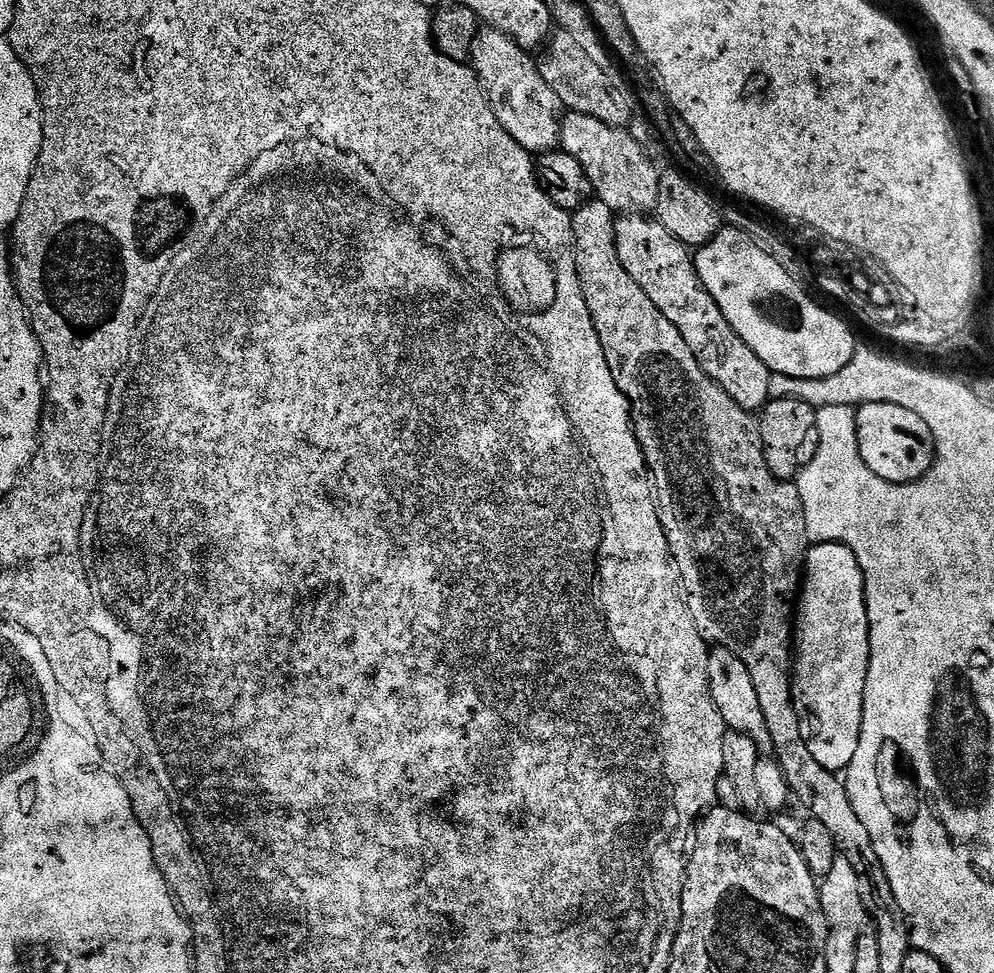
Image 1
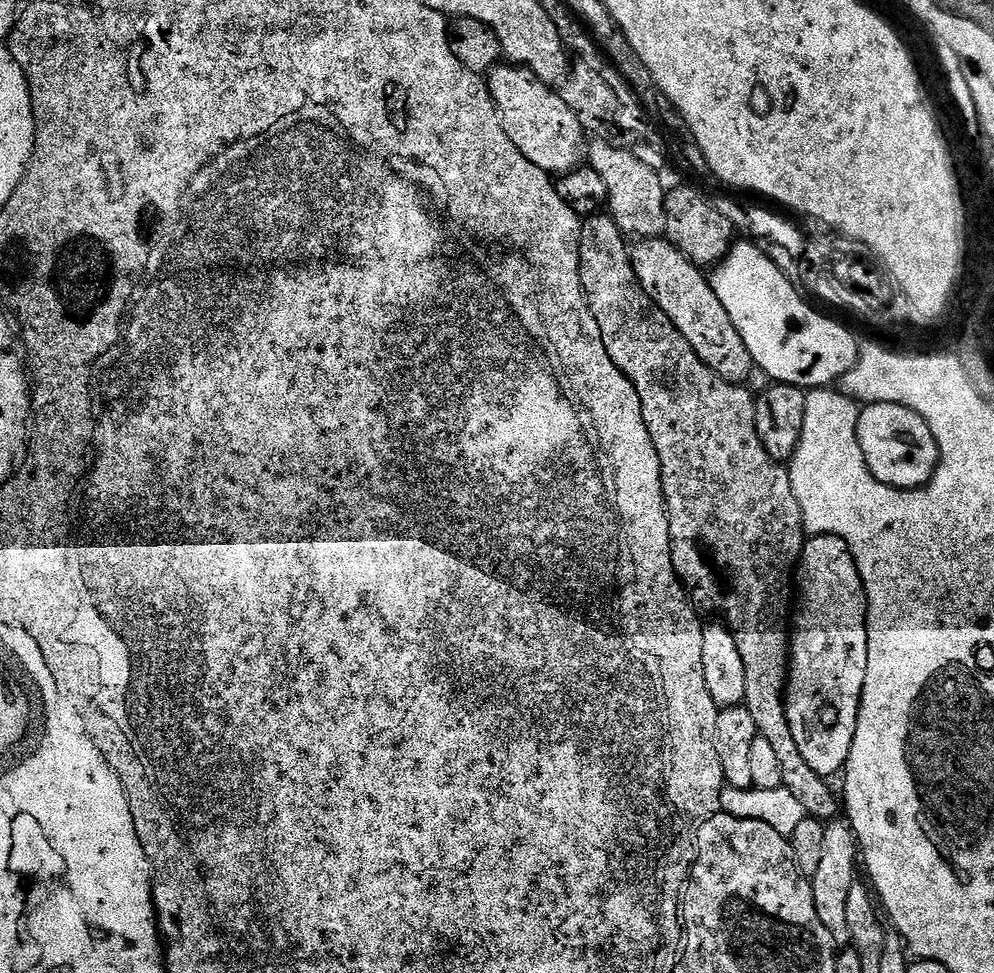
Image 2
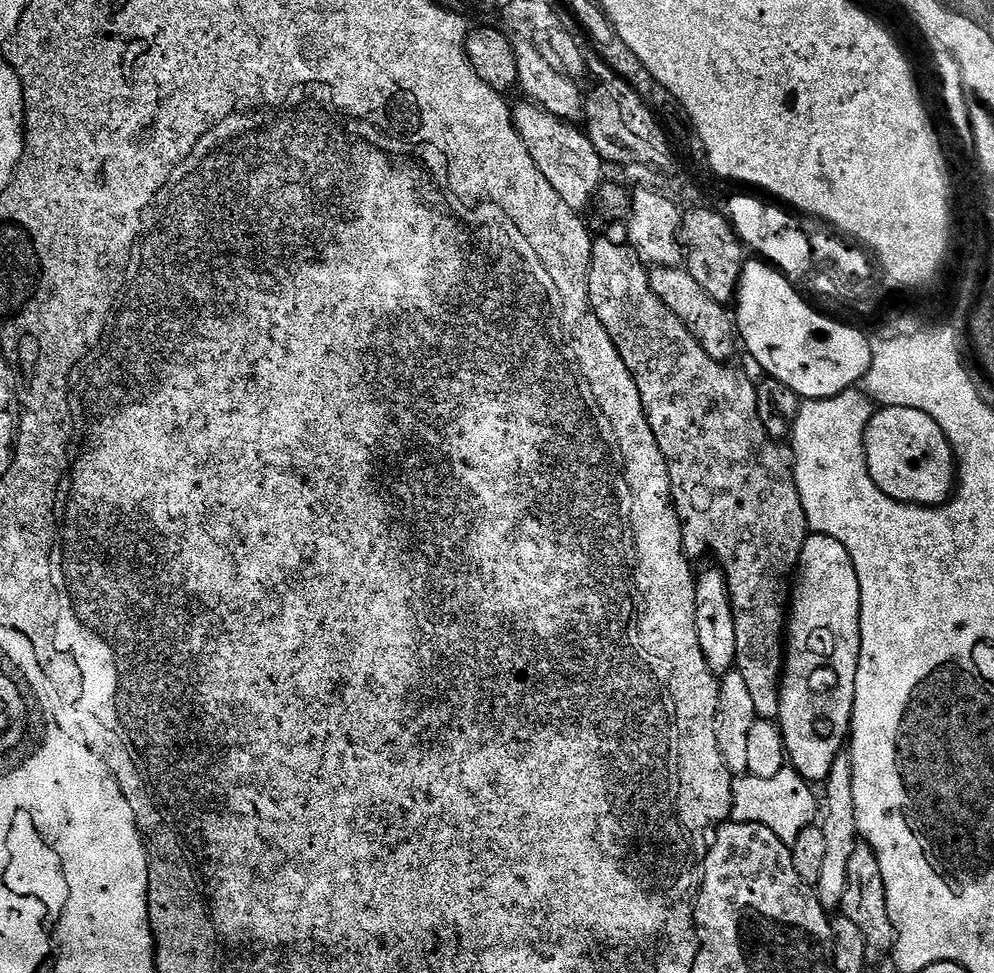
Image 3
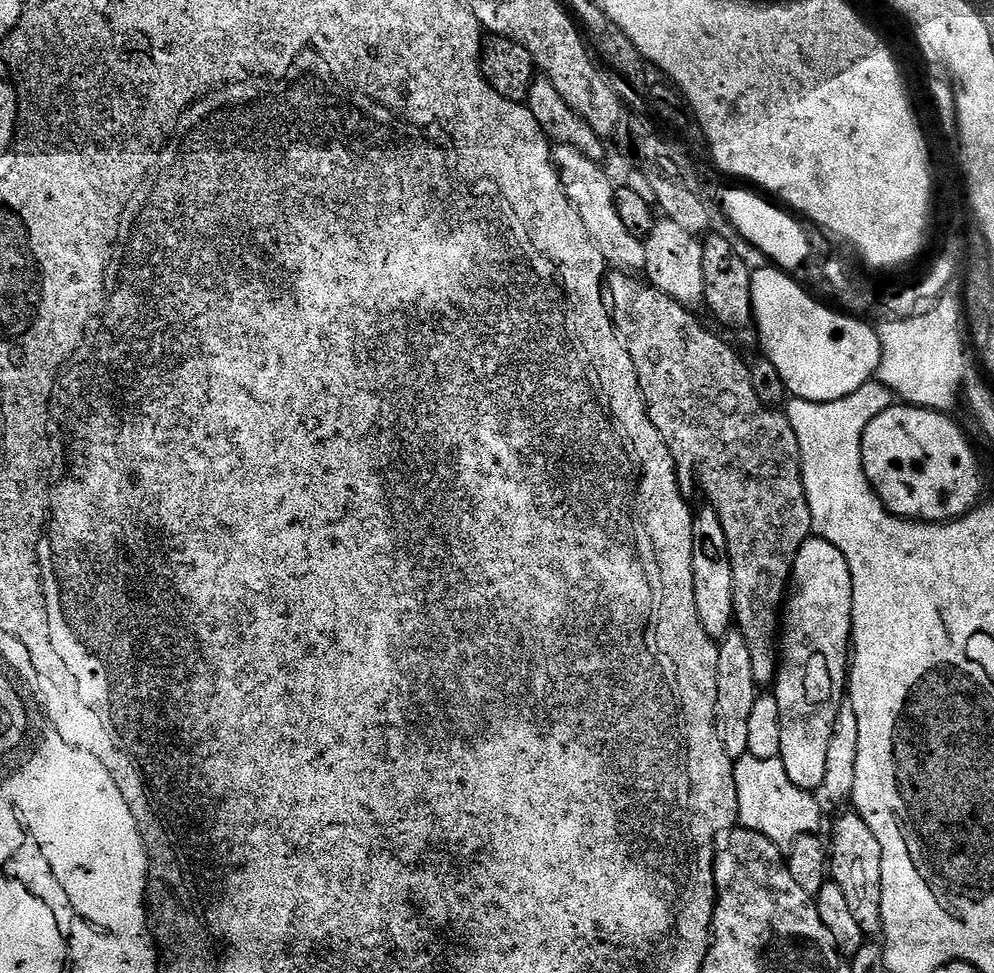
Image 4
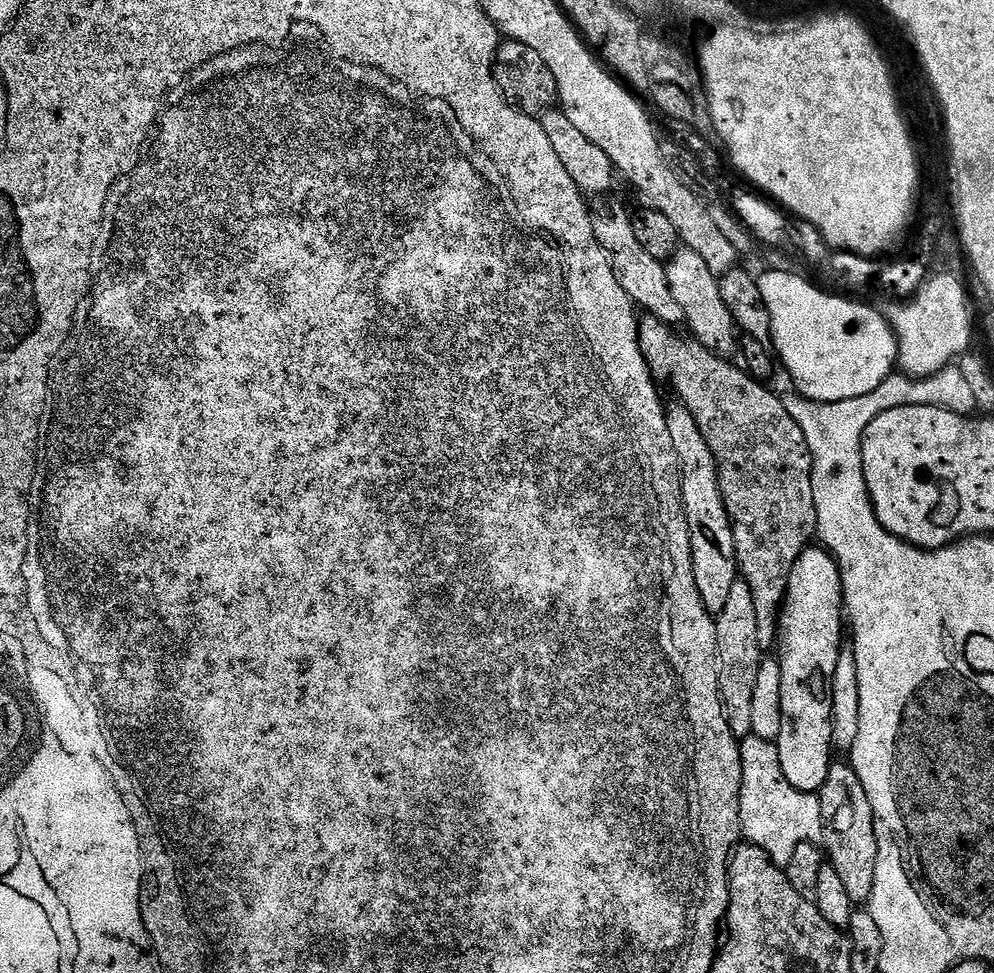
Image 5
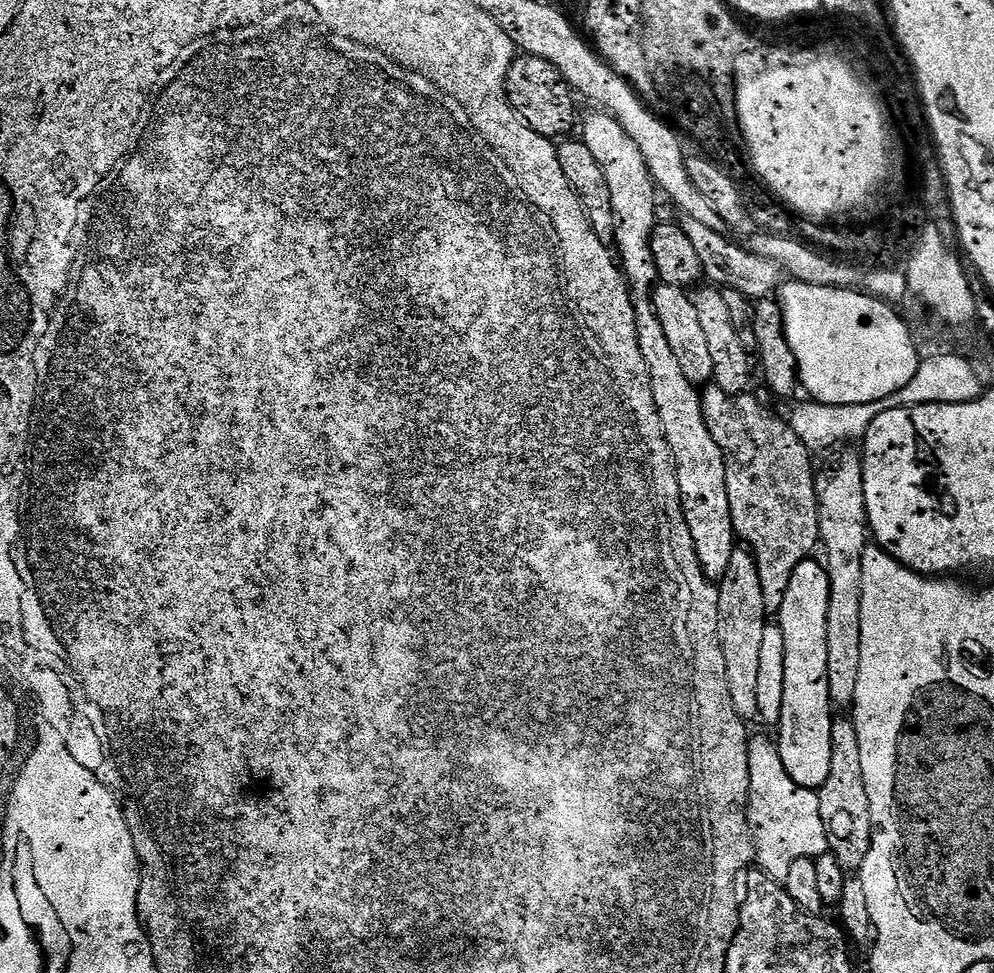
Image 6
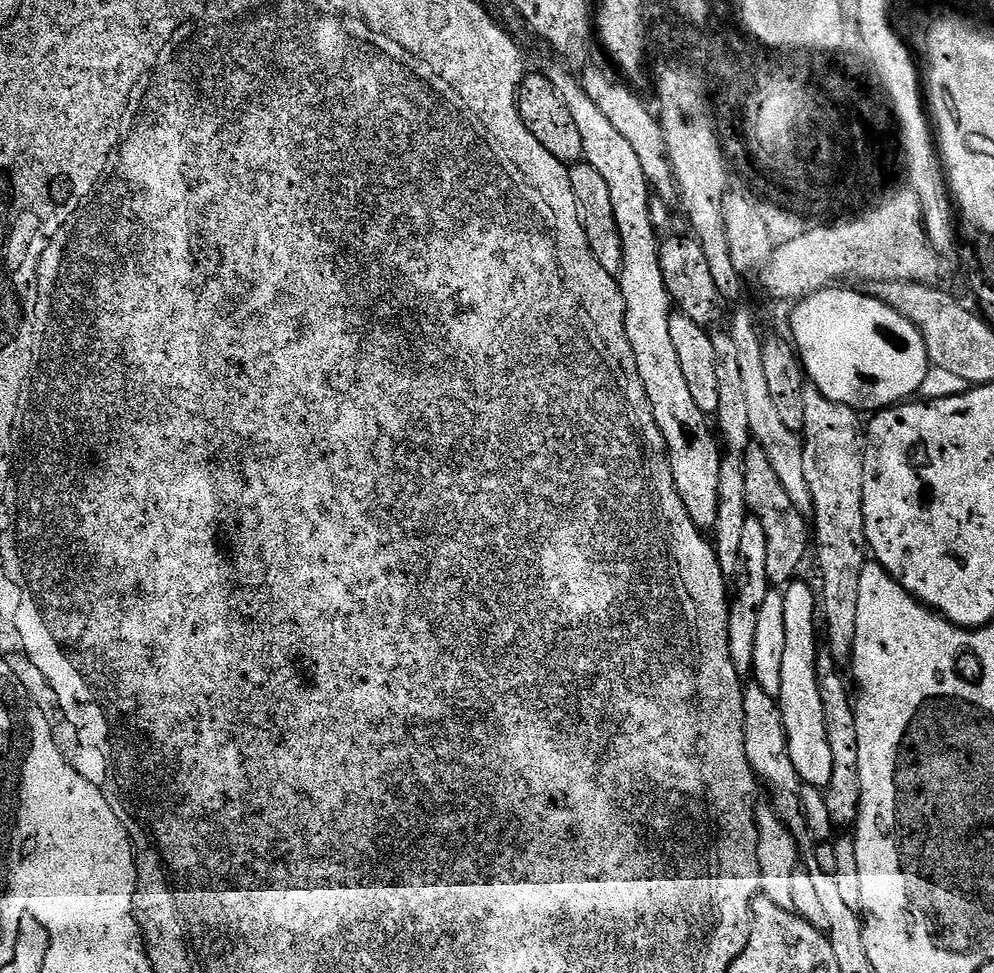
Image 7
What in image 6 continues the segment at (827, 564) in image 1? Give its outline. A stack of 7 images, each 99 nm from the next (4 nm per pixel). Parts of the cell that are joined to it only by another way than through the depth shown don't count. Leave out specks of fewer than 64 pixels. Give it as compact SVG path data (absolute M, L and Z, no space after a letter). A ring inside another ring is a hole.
M816 558L803 560L790 574L786 598L778 613L782 639L786 641L786 687L782 693L782 714L778 743L782 766L798 786L819 790L830 774L830 730L834 705L826 678L826 613L830 604L829 569Z

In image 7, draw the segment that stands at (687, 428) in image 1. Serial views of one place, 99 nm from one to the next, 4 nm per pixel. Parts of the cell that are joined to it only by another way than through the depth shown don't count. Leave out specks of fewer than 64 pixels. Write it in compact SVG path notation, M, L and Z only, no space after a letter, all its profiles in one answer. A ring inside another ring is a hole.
M759 446L749 447L744 455L744 473L746 474L746 502L749 513L758 522L762 522L762 530L766 530L766 574L769 585L787 586L797 579L796 571L810 548L810 524L790 502L790 494L786 494L786 486L778 480L770 458Z

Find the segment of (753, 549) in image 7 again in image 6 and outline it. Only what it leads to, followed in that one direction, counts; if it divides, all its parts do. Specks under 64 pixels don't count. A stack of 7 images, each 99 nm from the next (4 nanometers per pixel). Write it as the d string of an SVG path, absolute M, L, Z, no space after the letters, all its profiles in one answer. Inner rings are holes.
M737 546L730 557L730 567L718 581L720 597L718 598L718 638L722 642L722 654L726 657L726 682L730 682L730 698L734 702L734 710L745 722L755 721L758 717L758 661L762 647L762 630L769 623L770 613L766 606L766 598L762 598L762 582L758 578L758 566L747 547Z

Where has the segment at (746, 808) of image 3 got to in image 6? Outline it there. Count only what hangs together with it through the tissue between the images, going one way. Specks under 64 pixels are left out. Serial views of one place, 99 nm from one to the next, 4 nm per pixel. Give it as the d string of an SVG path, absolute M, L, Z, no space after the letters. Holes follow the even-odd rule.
M753 735L748 742L750 758L750 794L748 795L748 825L756 847L755 863L759 871L783 882L790 866L798 859L817 857L828 851L826 826L822 826L819 791L803 788L786 774L782 766L779 743L768 736Z

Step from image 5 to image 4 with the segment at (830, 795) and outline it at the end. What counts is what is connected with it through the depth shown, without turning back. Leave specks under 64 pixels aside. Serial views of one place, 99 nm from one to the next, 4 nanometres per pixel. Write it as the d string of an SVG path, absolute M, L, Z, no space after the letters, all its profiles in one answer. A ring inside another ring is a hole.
M854 810L836 820L830 840L830 876L835 884L842 886L842 894L850 901L850 911L865 937L876 938L884 931L882 922L882 846L870 831L870 826Z

